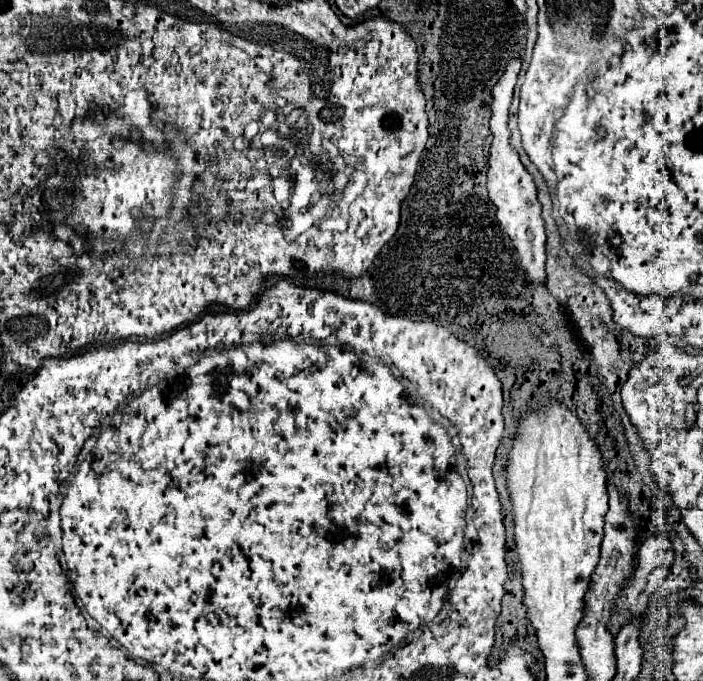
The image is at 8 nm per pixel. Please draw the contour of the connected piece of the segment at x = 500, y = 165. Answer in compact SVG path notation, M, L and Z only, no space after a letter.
M510 59L504 75L498 79L498 83L492 89L492 117L490 117L490 131L492 131L492 145L490 145L490 157L488 157L488 199L496 207L496 219L500 223L500 229L508 233L512 239L512 245L516 247L522 269L526 271L526 281L532 285L546 285L546 235L544 235L544 221L540 217L540 201L536 199L536 185L530 177L530 173L520 163L518 153L510 145L510 129L508 129L508 107L512 103L512 91L520 73L522 59Z

